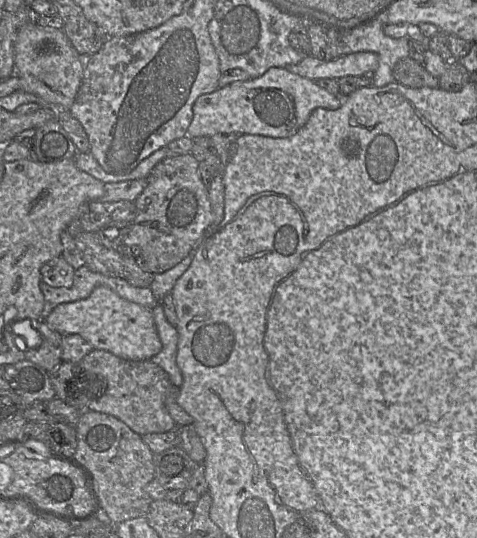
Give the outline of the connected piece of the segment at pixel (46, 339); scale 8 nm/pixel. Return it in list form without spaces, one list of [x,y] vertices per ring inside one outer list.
[[[44,319],[32,320],[32,329],[38,332],[41,345],[36,349],[28,349],[25,359],[37,364],[47,372],[52,372],[63,362],[64,336],[52,330]]]

